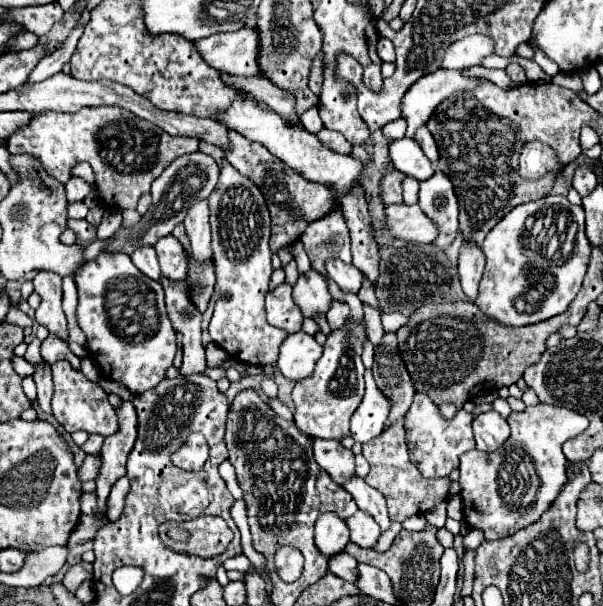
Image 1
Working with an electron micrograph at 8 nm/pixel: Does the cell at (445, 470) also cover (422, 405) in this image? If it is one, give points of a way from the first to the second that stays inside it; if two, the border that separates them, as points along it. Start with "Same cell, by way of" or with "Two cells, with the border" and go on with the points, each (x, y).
Same cell, by way of (443, 469), (440, 447)

